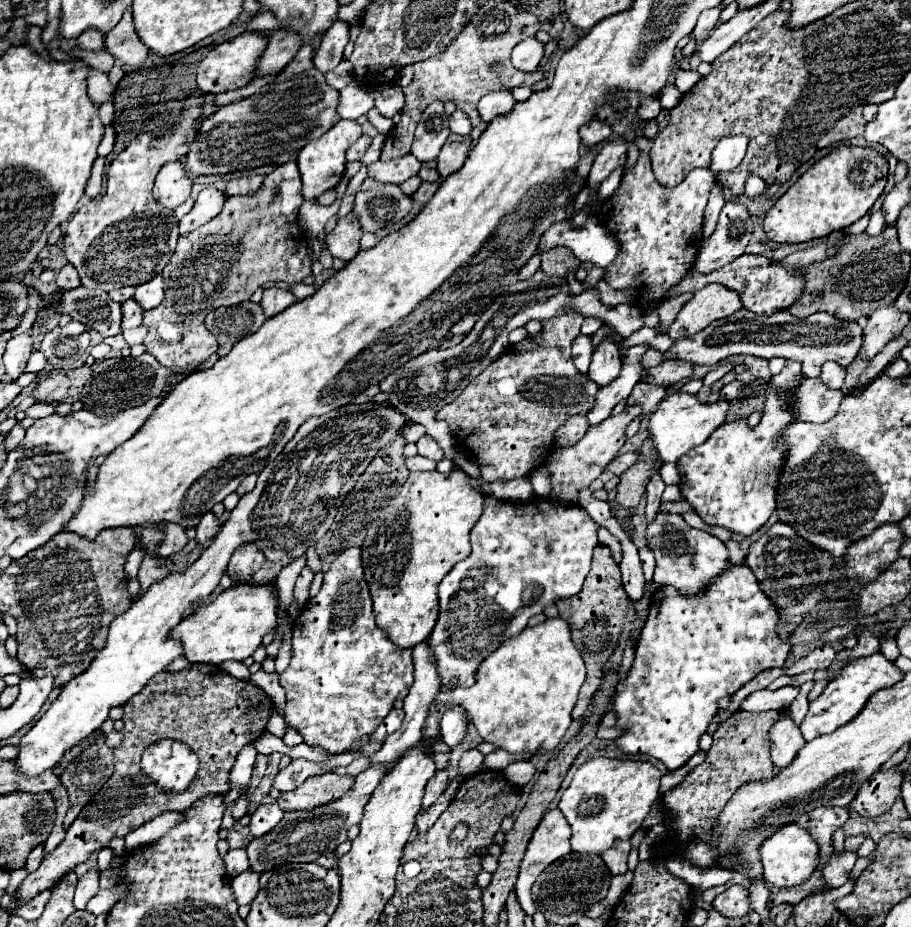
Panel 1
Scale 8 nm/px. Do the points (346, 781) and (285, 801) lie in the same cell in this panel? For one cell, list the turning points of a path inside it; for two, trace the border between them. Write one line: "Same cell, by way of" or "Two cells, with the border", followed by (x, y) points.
Same cell, by way of (304, 798), (286, 805)

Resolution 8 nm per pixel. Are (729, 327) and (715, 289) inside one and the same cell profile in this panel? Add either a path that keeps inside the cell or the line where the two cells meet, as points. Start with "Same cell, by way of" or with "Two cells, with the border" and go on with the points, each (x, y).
Two cells, with the border (675, 341), (680, 338), (693, 336), (700, 332), (700, 330), (707, 328), (714, 320), (732, 316), (732, 314), (735, 314), (743, 307)

